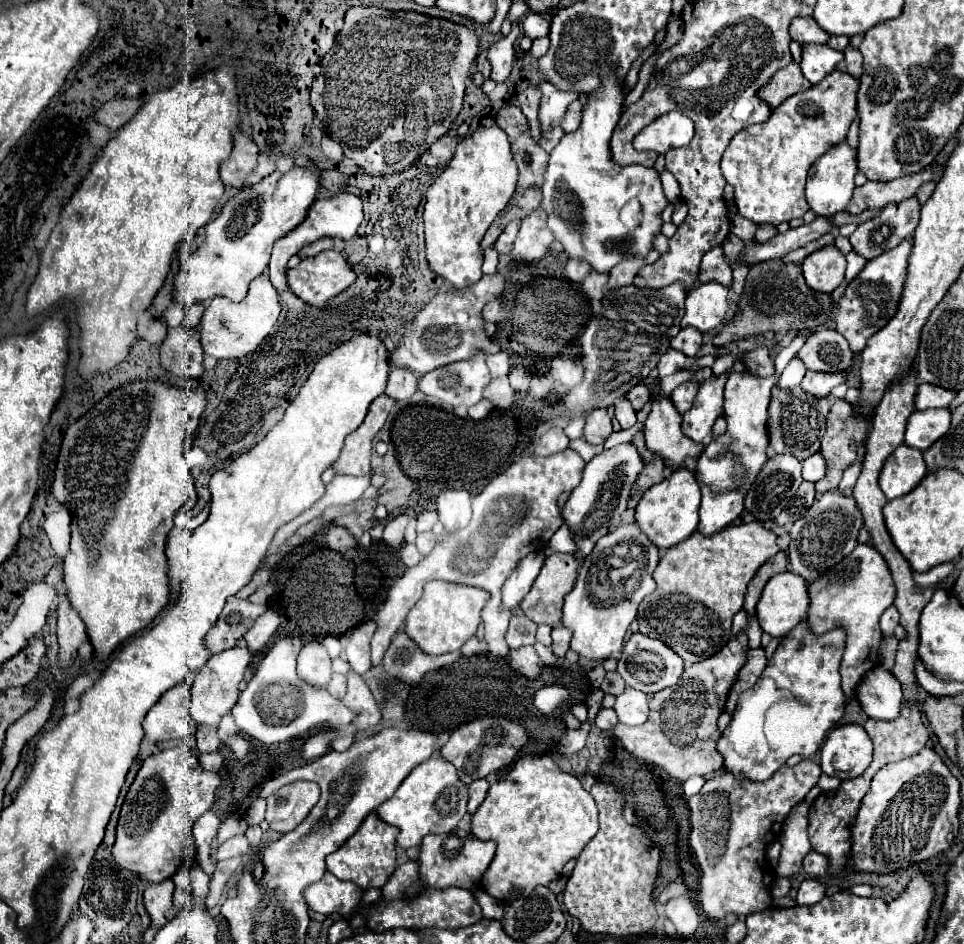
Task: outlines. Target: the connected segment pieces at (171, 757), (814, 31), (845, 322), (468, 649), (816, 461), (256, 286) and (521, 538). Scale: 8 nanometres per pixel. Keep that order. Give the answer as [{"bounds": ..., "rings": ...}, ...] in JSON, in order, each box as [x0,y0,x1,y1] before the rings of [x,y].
[{"bounds":[112,746,220,882],"rings":[[[176,746],[148,756],[132,782],[126,806],[122,806],[116,842],[112,846],[114,860],[148,882],[162,882],[172,878],[194,856],[194,822],[210,810],[220,776],[206,772],[198,756],[188,746]]]},{"bounds":[790,16,830,44],"rings":[[[812,16],[794,18],[790,24],[790,36],[800,44],[826,44],[830,38],[822,32],[822,28],[816,24]]]},{"bounds":[836,240,912,350],"rings":[[[902,240],[896,248],[880,254],[878,258],[868,260],[868,264],[864,266],[864,270],[858,274],[858,278],[854,278],[840,304],[838,304],[838,314],[836,314],[836,330],[850,342],[850,348],[862,350],[866,340],[878,332],[880,328],[884,328],[884,324],[888,324],[888,320],[892,320],[892,316],[896,314],[896,308],[900,304],[900,296],[904,292],[904,280],[908,278],[908,256],[912,250],[912,240]]]},{"bounds":[460,636,486,658],"rings":[[[474,636],[464,644],[464,648],[460,652],[462,652],[464,658],[468,658],[468,656],[474,656],[474,654],[480,654],[482,650],[486,650],[486,642],[478,642],[478,638]]]},{"bounds":[802,452,828,482],"rings":[[[816,452],[812,458],[806,458],[802,462],[802,478],[808,482],[822,480],[826,476],[826,472],[828,472],[828,462],[820,452]]]},{"bounds":[200,274,280,360],"rings":[[[260,274],[250,284],[250,290],[242,302],[232,302],[226,296],[216,296],[216,300],[210,300],[200,322],[202,348],[206,354],[212,354],[218,360],[240,358],[256,350],[256,346],[270,334],[272,326],[278,320],[278,314],[280,314],[278,294],[268,280],[268,276]]]},{"bounds":[372,448,584,666],"rings":[[[570,448],[540,458],[540,456],[524,456],[518,462],[514,462],[510,468],[506,468],[502,474],[492,478],[488,486],[474,498],[474,516],[472,526],[454,534],[446,534],[436,548],[424,556],[416,566],[406,570],[402,578],[394,582],[394,586],[388,590],[388,598],[382,604],[382,608],[376,614],[376,634],[372,638],[372,666],[382,664],[382,656],[398,632],[398,628],[404,624],[410,608],[418,602],[422,596],[422,588],[428,580],[446,580],[446,582],[458,582],[458,584],[470,584],[478,586],[490,592],[490,600],[484,606],[482,622],[486,628],[486,642],[494,656],[506,656],[508,646],[504,642],[504,632],[508,628],[510,612],[500,608],[500,588],[510,576],[510,572],[516,568],[516,564],[528,554],[538,548],[546,546],[546,534],[548,538],[560,528],[560,512],[558,512],[558,496],[562,492],[570,492],[578,482],[584,468],[584,460]]]}]

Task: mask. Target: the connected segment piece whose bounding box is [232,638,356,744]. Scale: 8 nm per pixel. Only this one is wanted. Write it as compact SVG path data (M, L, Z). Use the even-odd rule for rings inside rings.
M290 638L278 640L258 664L248 688L240 694L238 704L232 708L232 716L240 732L262 744L278 744L288 738L300 736L318 724L330 724L334 728L350 724L356 714L346 708L328 690L308 686L296 676L296 652Z

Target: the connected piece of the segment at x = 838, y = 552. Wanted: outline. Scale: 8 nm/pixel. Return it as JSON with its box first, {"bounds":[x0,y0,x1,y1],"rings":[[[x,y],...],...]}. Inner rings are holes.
{"bounds":[790,492,862,582],"rings":[[[826,492],[818,496],[816,504],[804,514],[804,518],[796,520],[790,536],[790,566],[794,572],[798,572],[806,582],[820,576],[830,566],[838,564],[846,554],[850,554],[856,548],[858,530],[862,528],[862,514],[852,500],[852,496],[842,496],[838,492]]]}

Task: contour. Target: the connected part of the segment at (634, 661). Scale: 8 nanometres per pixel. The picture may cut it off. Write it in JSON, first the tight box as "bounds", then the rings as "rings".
{"bounds":[618,632,684,694],"rings":[[[634,632],[630,636],[630,640],[624,644],[622,658],[618,660],[618,672],[626,680],[626,684],[644,694],[656,694],[662,688],[676,684],[682,674],[682,668],[684,668],[684,664],[680,660],[680,656],[676,656],[676,652],[672,652],[672,648],[668,648],[664,642],[648,638],[640,632]]]}

